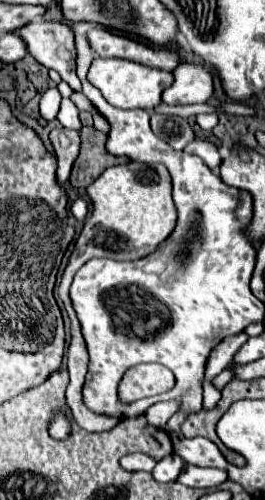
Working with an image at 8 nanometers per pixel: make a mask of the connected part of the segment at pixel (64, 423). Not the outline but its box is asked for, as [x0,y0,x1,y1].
[50,410,70,440]

